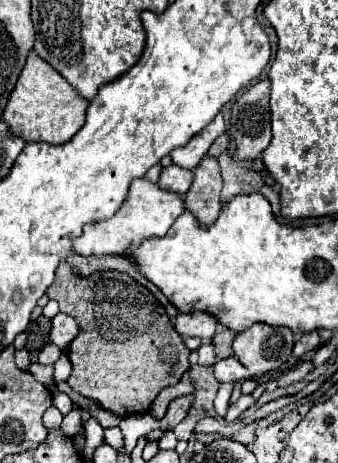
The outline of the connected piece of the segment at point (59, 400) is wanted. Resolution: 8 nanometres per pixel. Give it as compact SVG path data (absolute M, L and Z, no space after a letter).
M54 390L54 400L52 400L52 404L54 404L60 412L70 412L70 410L74 408L72 400L70 400L66 394L62 394L60 390Z

